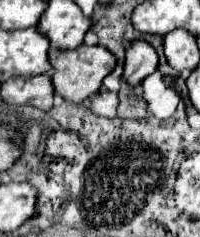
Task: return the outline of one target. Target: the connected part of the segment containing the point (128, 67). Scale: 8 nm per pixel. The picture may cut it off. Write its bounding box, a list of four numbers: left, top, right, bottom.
[123,40,157,86]

